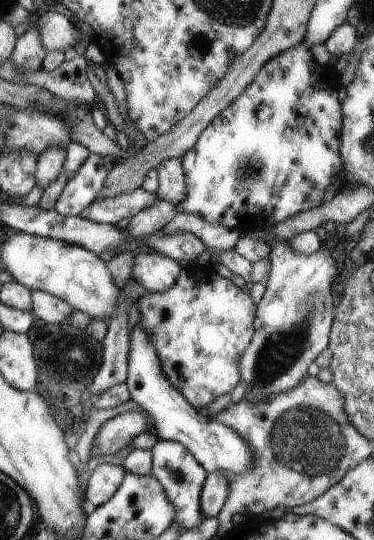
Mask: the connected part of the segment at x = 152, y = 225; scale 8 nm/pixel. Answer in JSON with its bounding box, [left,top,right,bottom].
[127,196,178,239]

